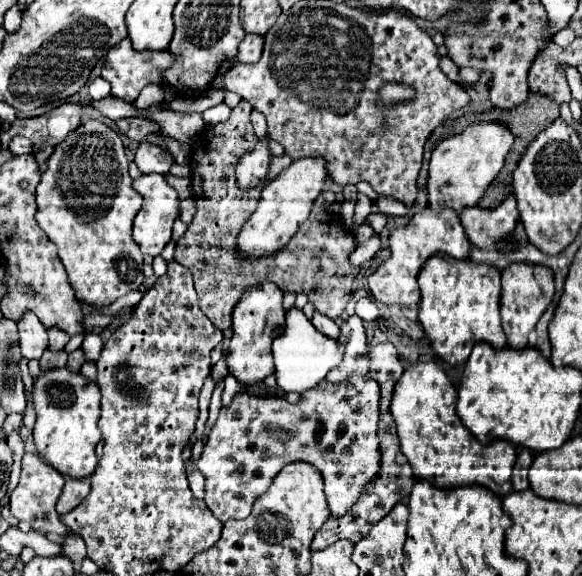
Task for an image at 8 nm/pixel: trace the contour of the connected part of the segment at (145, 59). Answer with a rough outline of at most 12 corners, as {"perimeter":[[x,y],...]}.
{"perimeter":[[123,39],[105,57],[101,77],[133,103],[173,63],[169,51],[133,51]]}

